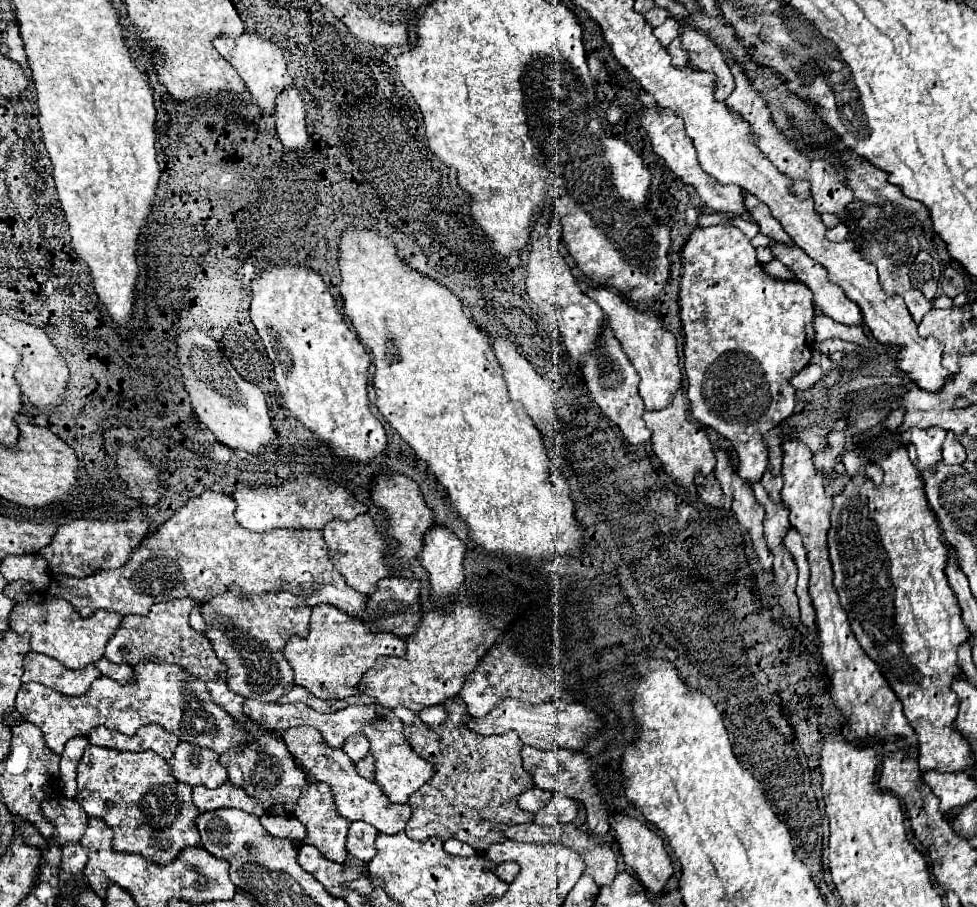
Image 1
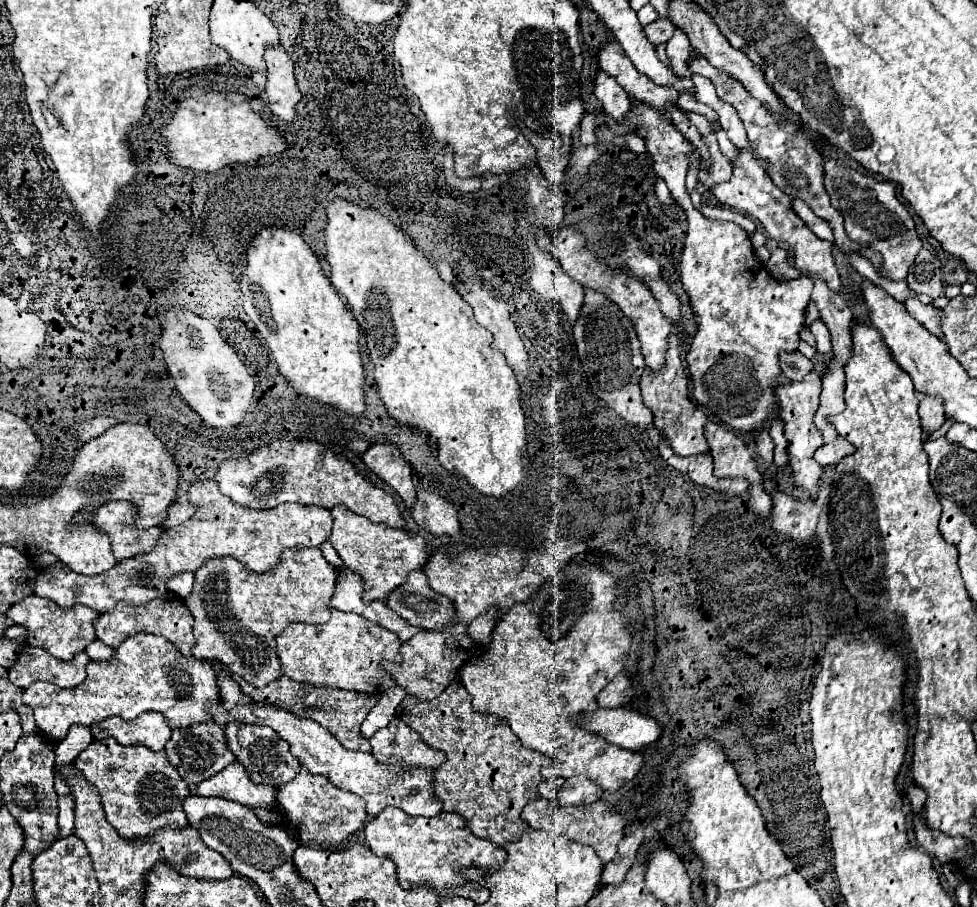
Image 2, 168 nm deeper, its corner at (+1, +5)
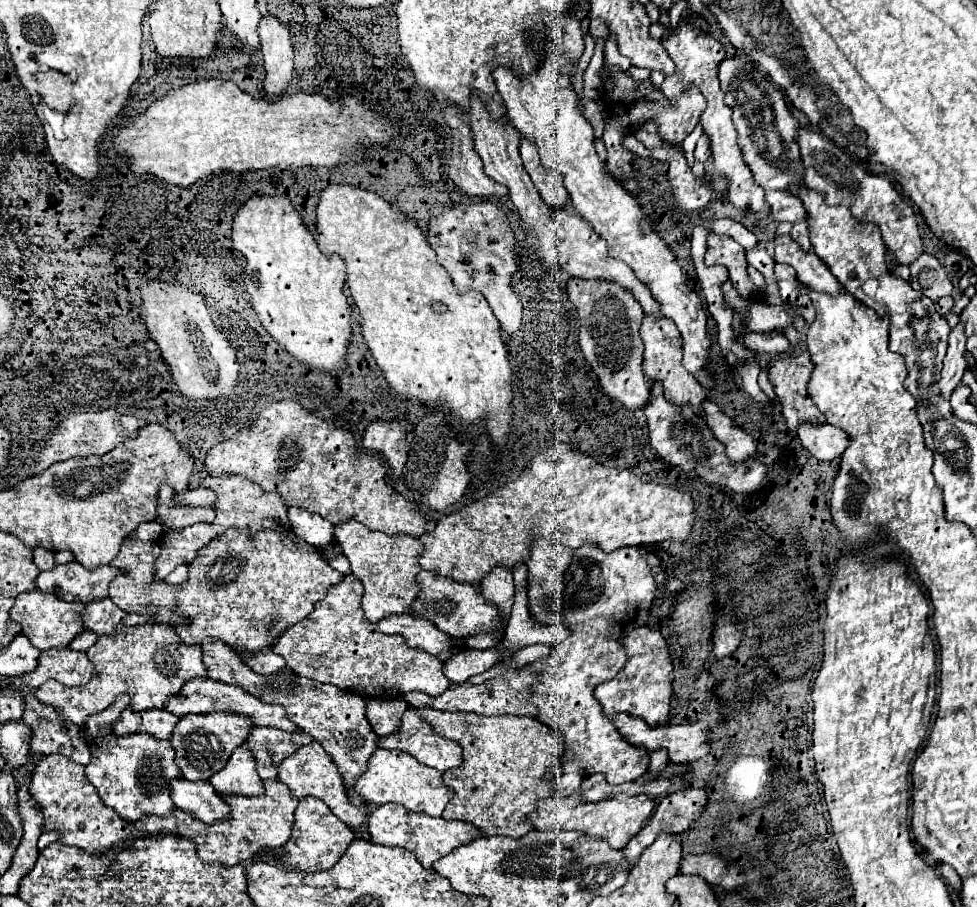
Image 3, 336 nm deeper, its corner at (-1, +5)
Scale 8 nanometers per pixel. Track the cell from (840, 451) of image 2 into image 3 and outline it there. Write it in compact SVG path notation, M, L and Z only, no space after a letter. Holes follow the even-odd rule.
M802 423L798 427L798 437L802 441L802 447L806 447L820 461L834 461L848 447L844 431L830 423Z

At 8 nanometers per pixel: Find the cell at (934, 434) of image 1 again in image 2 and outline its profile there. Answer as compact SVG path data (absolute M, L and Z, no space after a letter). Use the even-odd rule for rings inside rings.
M924 397L920 401L918 415L920 415L920 427L922 427L924 433L932 433L934 429L940 429L946 421L942 403L936 397Z

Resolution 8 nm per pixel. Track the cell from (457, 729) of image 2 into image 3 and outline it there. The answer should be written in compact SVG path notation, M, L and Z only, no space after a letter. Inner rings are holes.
M430 707L418 709L418 713L436 733L464 747L462 765L444 773L444 783L454 789L454 797L442 817L466 821L478 827L484 837L524 837L532 831L534 827L528 821L530 811L534 811L538 801L554 793L556 781L562 775L560 757L564 755L564 739L560 731L536 719L514 715L484 717L476 713L442 713Z

